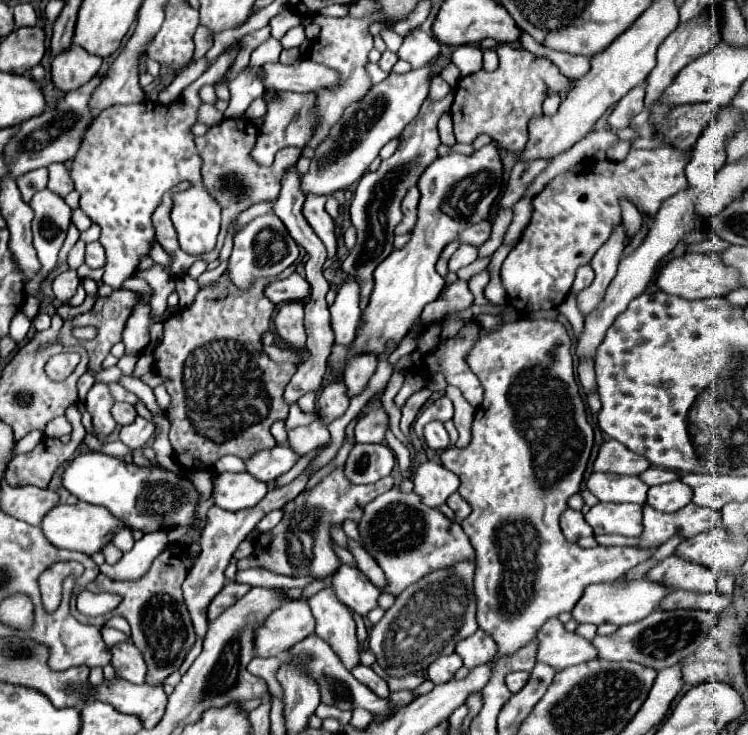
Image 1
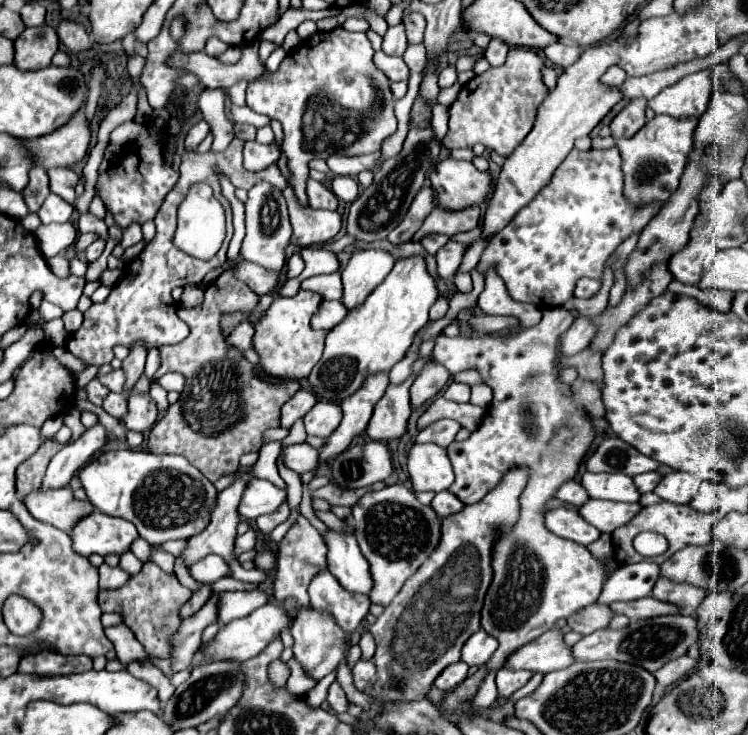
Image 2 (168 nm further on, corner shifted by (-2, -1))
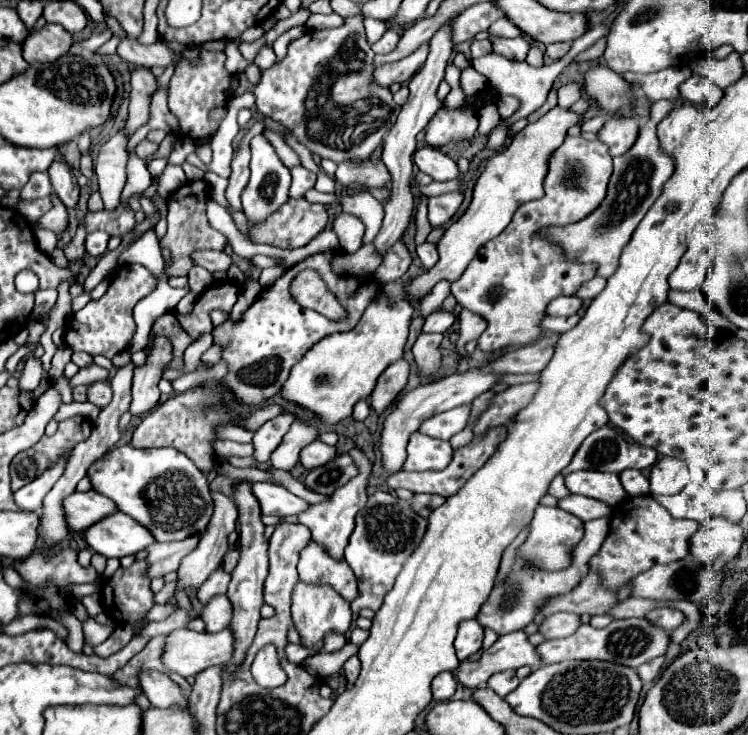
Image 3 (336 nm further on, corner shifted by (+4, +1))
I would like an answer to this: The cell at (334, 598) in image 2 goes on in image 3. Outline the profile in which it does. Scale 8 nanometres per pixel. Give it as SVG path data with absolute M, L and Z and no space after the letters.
M314 541L300 553L298 573L300 581L304 583L332 585L332 589L336 589L336 593L340 593L348 603L352 603L360 595L356 577L346 561L334 561L332 557L328 557L324 547Z

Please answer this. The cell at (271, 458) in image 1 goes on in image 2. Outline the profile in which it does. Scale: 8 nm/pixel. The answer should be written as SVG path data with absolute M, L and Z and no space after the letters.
M298 443L298 445L290 445L284 453L284 461L290 469L298 471L300 475L302 473L308 473L308 471L316 471L316 467L320 465L320 451L314 449L312 445L308 443Z

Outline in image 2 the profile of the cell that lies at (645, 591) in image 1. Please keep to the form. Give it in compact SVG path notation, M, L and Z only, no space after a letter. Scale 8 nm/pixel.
M594 603L590 607L584 607L582 611L576 611L566 621L568 621L572 631L576 631L580 635L590 635L598 629L604 629L612 617L614 617L614 613L610 611L608 605L596 605Z

